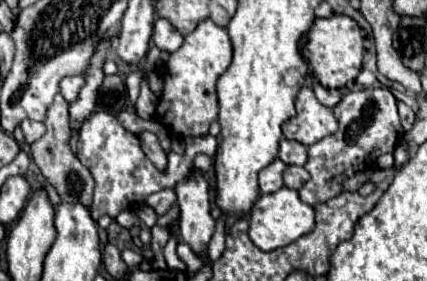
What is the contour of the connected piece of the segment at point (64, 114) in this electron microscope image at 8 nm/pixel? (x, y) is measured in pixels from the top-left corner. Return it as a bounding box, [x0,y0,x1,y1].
[32,95,94,205]

